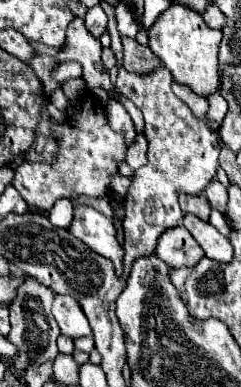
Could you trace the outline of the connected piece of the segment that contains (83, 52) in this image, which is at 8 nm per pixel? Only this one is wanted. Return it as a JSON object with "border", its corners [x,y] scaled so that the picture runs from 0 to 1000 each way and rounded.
{"border":[[[311,44],[278,70],[278,106],[237,142],[237,158],[270,163],[278,152],[311,152],[344,168],[344,204],[361,225],[427,225],[461,235],[452,194],[436,178],[419,178],[419,111],[402,96],[386,96],[361,75],[344,49]]]}

